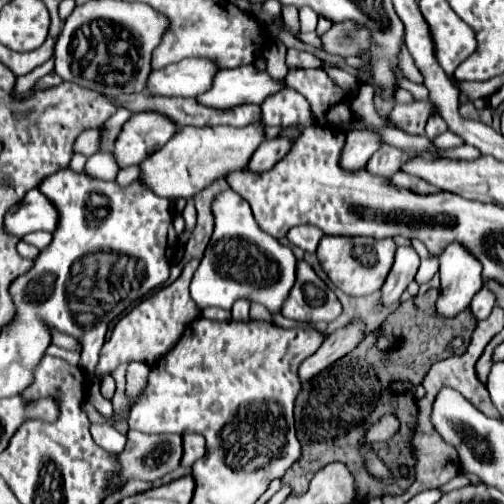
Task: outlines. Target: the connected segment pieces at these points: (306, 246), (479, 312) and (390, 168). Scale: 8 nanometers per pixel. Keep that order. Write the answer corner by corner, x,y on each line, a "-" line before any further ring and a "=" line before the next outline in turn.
311,225
293,227
293,229
287,233
287,237
289,237
289,241
291,241
293,245
297,245
297,247
301,247
303,251
309,251
309,253
315,253
315,249
317,249
317,245
319,245
319,241
321,241
323,235
325,235
325,233
323,233
321,229
315,229
315,227
311,227
=
483,287
475,297
473,297
473,301
471,301
471,315
477,319
477,321
481,321
481,319
485,319
489,313
491,313
491,309
493,309
493,305
495,305
495,297
491,295
491,291
487,289
487,287
=
381,145
377,149
377,153
373,153
373,157
367,161
365,169
369,173
375,173
377,177
389,177
397,171
397,149
391,145

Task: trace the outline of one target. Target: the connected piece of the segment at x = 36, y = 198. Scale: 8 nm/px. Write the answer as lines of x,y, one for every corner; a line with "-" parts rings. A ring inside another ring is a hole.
31,189
25,199
5,213
5,229
15,237
23,237
33,231
53,231
57,227
57,211
51,201
37,189

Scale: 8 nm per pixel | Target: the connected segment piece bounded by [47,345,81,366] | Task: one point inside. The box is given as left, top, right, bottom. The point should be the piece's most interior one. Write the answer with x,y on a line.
71,357

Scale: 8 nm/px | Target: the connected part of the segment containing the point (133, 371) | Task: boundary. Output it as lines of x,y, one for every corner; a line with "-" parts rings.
133,363
127,369
127,385
125,385
125,393
129,397
129,405
135,401
135,397
139,397
139,393
143,393
143,389
147,387
147,377
149,377
149,365
143,363

